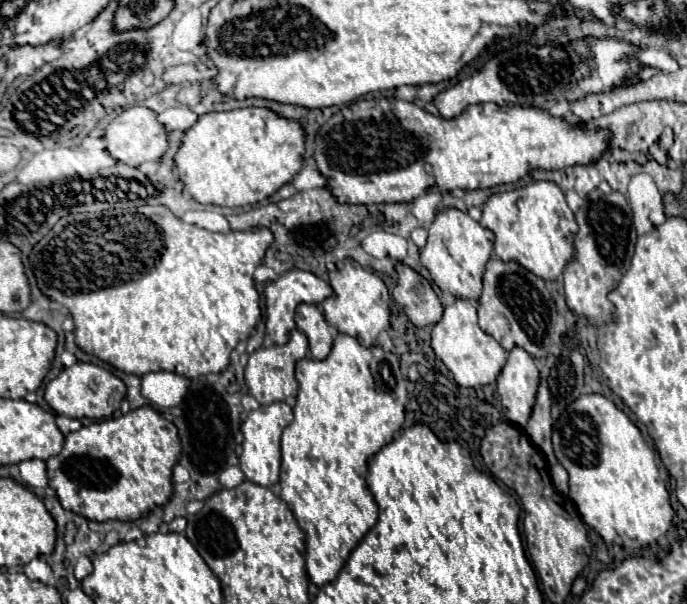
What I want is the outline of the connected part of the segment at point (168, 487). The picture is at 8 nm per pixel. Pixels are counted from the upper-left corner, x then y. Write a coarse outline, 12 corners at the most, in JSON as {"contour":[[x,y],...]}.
{"contour":[[150,406],[46,460],[64,510],[138,520],[168,502],[176,426]]}

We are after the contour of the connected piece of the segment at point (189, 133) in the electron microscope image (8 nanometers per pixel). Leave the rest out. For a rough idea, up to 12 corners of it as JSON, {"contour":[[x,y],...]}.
{"contour":[[266,108],[210,112],[174,164],[200,204],[248,206],[302,168]]}

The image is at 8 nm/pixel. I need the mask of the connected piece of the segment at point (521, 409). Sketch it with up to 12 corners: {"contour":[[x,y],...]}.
{"contour":[[520,346],[496,378],[506,420],[524,428],[540,382]]}

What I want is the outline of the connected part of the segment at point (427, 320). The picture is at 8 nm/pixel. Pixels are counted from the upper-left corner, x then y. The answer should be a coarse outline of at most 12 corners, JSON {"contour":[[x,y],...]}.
{"contour":[[396,264],[394,302],[414,326],[440,320],[442,304],[430,282]]}

